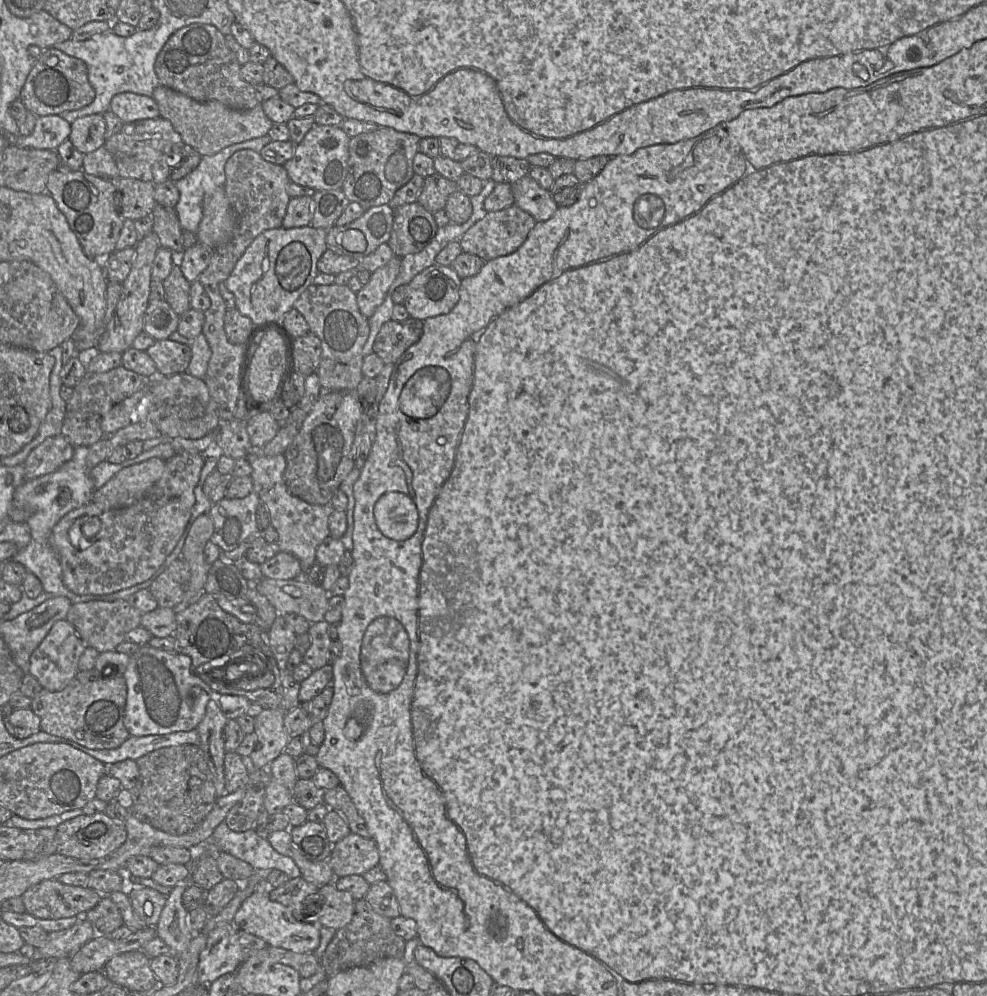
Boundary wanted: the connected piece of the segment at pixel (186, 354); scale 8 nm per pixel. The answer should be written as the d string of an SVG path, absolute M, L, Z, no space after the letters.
M170 339L156 340L146 352L154 361L158 376L187 372L192 357L189 345Z

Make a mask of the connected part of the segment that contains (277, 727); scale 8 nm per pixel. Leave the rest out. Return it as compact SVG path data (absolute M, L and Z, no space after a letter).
M263 708L255 717L254 734L258 743L249 757L257 770L267 770L269 764L284 752L290 740L284 728L285 712Z

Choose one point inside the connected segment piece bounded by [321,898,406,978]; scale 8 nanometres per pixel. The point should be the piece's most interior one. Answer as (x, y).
(368, 937)

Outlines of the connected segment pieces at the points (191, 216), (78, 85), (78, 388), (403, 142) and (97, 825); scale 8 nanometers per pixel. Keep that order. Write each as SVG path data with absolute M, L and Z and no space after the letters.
M265 135L230 145L214 155L202 156L200 163L192 172L175 182L179 191L179 200L174 210L178 216L179 223L183 231L189 231L192 233L197 232L202 219L204 201L207 195L212 194L216 188L224 187L226 181L225 165L227 160L239 150L254 150L259 152L264 146L270 143L270 141L270 137Z
M54 48L45 49L28 74L19 99L37 117L60 115L90 105L95 91L88 79L85 62Z
M122 365L103 373L86 373L73 387L72 397L66 401L66 410L61 428L73 447L90 447L104 437L101 423L106 414L117 404L127 399L149 380L144 376L124 368Z
M378 127L372 132L362 133L349 139L347 172L342 191L350 202L356 202L365 210L388 204L398 189L414 175L413 159L418 151L421 137L397 131L389 127Z
M105 812L81 814L56 827L56 853L78 859L103 858L118 849L126 840L124 822L110 818Z

